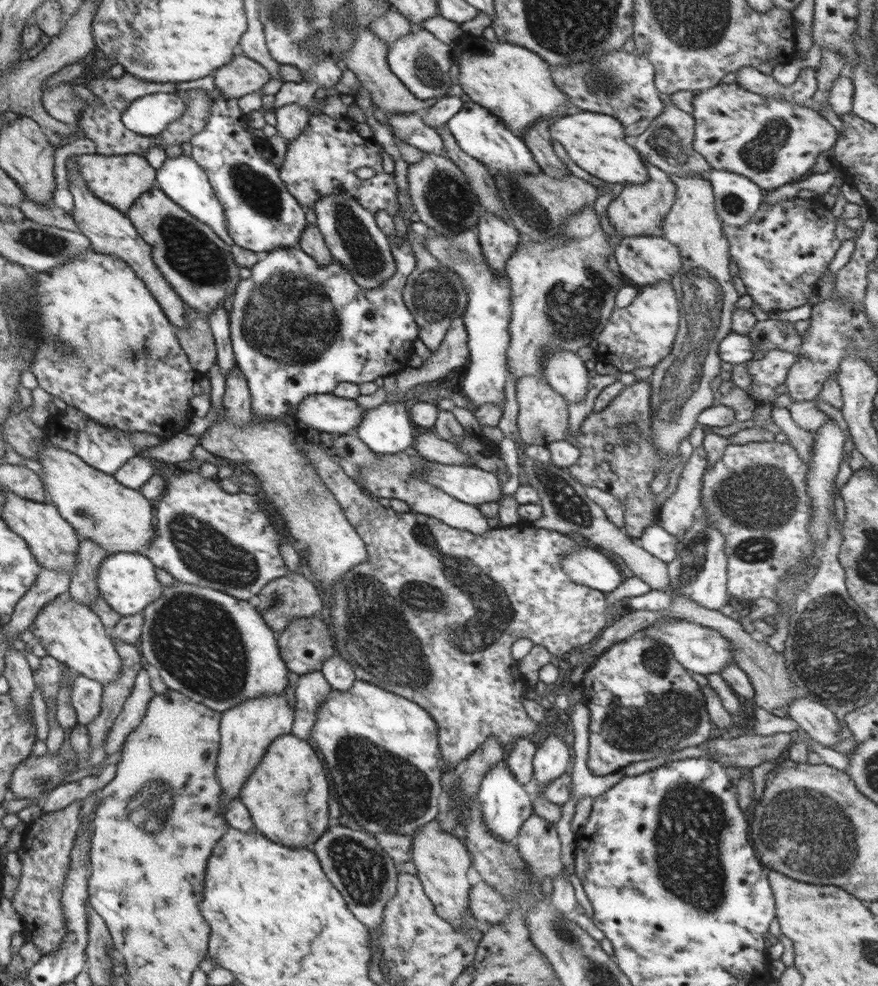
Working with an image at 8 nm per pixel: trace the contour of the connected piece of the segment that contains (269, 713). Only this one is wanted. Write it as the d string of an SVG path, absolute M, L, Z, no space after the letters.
M284 695L250 698L221 714L221 752L217 760L217 776L223 789L223 815L228 811L230 800L240 798L242 787L253 774L254 768L261 764L266 751L269 750L270 742L276 740L278 736L291 733L294 718L294 710Z

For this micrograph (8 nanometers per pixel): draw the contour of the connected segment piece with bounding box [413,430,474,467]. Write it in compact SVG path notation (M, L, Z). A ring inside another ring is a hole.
M432 430L418 436L413 448L418 451L426 461L446 465L461 465L464 467L474 466L473 460L471 460L468 454L459 450L454 443L440 439Z

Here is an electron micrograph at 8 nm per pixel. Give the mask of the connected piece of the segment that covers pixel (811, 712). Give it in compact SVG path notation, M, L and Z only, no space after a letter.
M799 697L790 702L788 716L816 742L827 747L838 744L846 732L835 716L835 712L808 697Z

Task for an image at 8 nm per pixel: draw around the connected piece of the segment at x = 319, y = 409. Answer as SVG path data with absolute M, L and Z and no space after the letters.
M314 394L297 406L297 417L325 437L332 433L353 434L360 427L366 410L356 399L330 394Z

